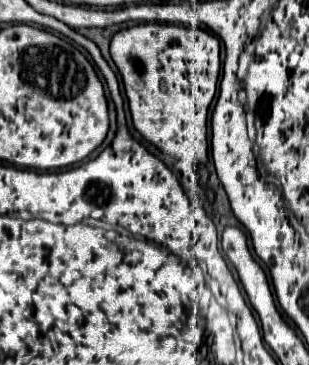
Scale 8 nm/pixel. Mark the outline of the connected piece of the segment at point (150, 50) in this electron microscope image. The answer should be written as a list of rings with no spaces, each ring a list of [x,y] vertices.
[[[136,24],[114,34],[110,56],[124,80],[124,92],[132,114],[132,124],[144,140],[174,160],[192,158],[208,164],[208,108],[214,100],[220,76],[220,40],[208,30],[182,24]]]

